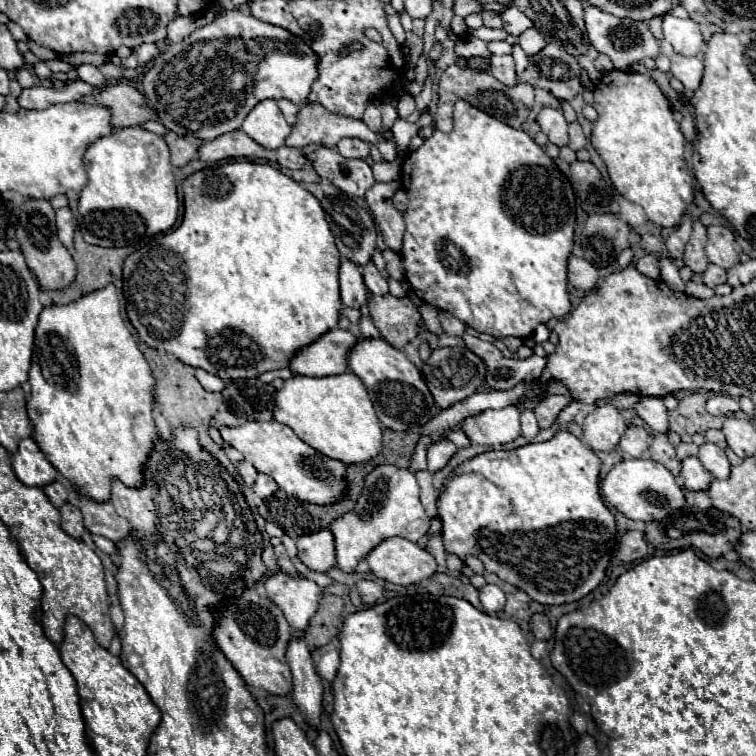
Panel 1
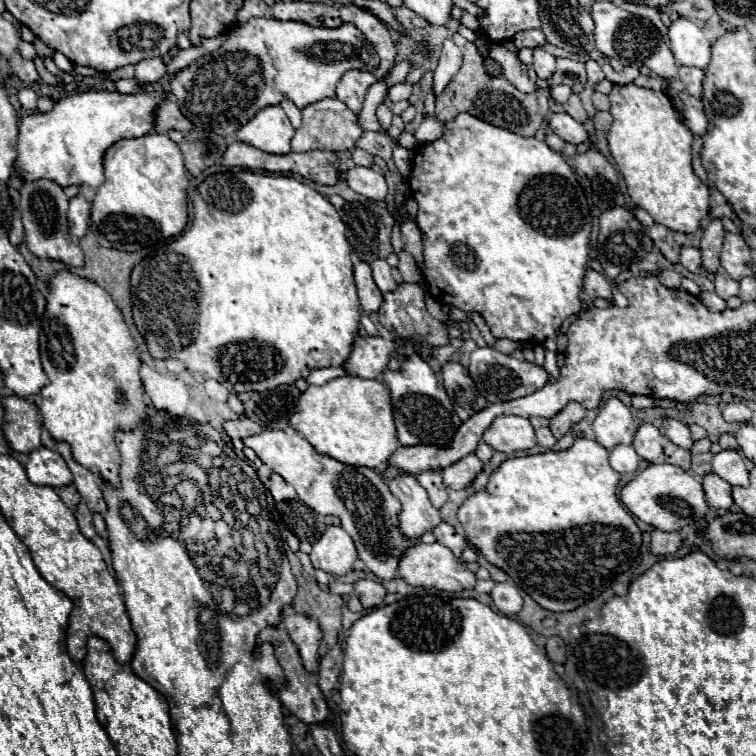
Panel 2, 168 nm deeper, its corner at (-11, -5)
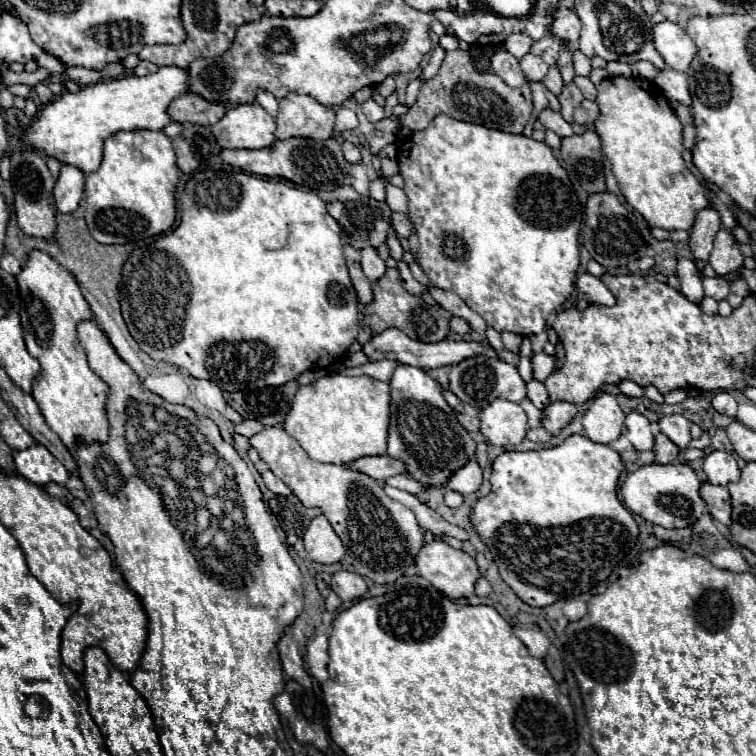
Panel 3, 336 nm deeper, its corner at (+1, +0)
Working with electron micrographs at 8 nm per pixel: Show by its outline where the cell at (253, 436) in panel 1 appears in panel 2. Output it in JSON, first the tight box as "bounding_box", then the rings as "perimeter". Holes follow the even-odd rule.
{"bounding_box":[242,429,414,581],"perimeter":[[[266,429],[258,435],[252,435],[252,437],[246,437],[242,439],[242,443],[250,449],[256,451],[256,455],[278,475],[282,475],[298,493],[298,497],[308,505],[312,507],[316,513],[322,513],[322,515],[336,515],[340,521],[342,521],[342,527],[344,531],[352,537],[354,545],[356,545],[356,551],[358,551],[358,557],[364,561],[364,565],[378,577],[378,579],[384,579],[384,581],[390,581],[390,579],[396,579],[398,577],[398,561],[402,559],[402,555],[406,553],[406,549],[414,543],[414,539],[406,537],[402,531],[400,531],[400,525],[398,525],[398,513],[402,509],[400,501],[396,499],[396,495],[392,495],[392,491],[388,489],[386,485],[386,479],[380,477],[380,473],[376,469],[370,469],[370,467],[352,467],[352,465],[344,465],[332,457],[326,457],[326,455],[320,455],[316,453],[316,449],[304,439],[300,437],[294,429],[290,429],[288,433],[286,431],[280,431],[280,429]]]}

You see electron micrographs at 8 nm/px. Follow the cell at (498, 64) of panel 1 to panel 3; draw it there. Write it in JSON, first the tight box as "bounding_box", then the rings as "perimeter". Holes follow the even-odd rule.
{"bounding_box":[492,50,528,86],"perimeter":[[[498,50],[492,58],[492,70],[496,76],[500,76],[508,86],[524,86],[528,80],[524,78],[522,70],[520,70],[520,64],[518,64],[518,58],[514,58],[512,54],[508,54],[506,50]]]}

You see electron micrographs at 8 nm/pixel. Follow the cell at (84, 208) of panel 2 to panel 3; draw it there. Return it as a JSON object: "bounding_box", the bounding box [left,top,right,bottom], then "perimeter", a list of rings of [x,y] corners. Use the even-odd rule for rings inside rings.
{"bounding_box":[54,164,84,214],"perimeter":[[[64,164],[60,170],[60,176],[56,180],[54,186],[54,200],[56,200],[56,208],[62,214],[72,214],[82,200],[82,192],[84,192],[84,172],[80,172],[78,168]]]}

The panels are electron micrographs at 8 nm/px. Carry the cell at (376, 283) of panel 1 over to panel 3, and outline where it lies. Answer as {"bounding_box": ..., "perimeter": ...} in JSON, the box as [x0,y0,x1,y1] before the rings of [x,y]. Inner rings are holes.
{"bounding_box":[360,248,386,282],"perimeter":[[[364,248],[360,264],[362,264],[362,270],[364,270],[364,274],[366,274],[366,278],[370,282],[378,282],[384,276],[384,272],[386,272],[384,260],[378,256],[376,248]]]}

